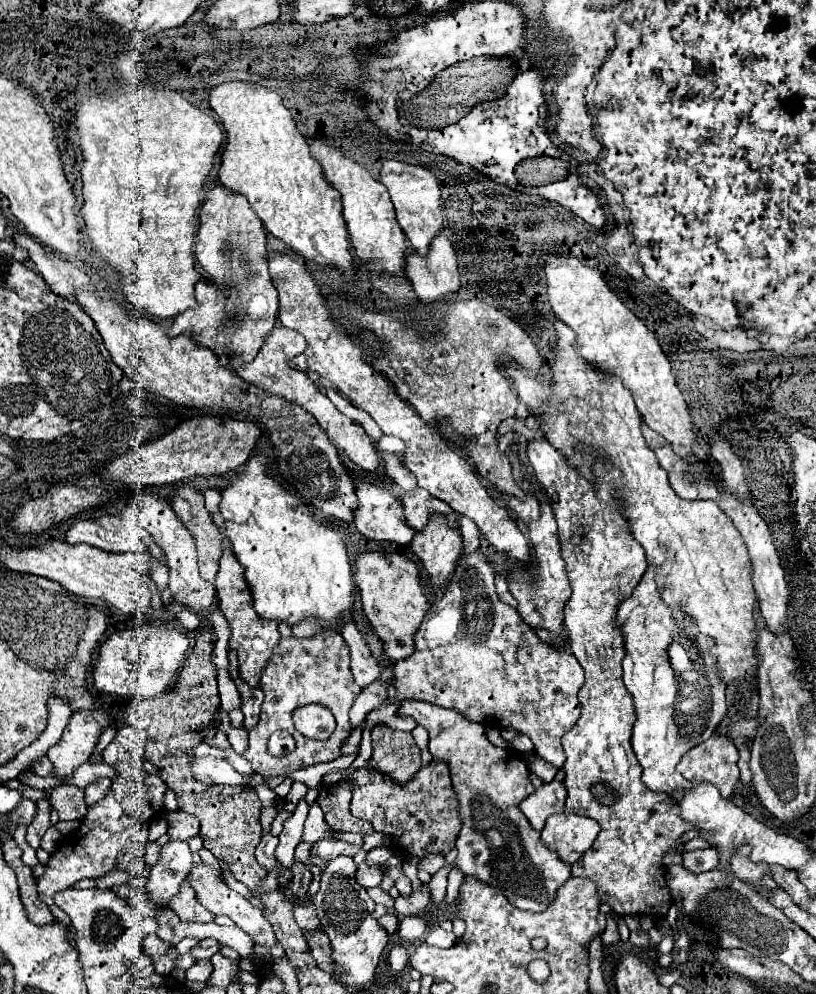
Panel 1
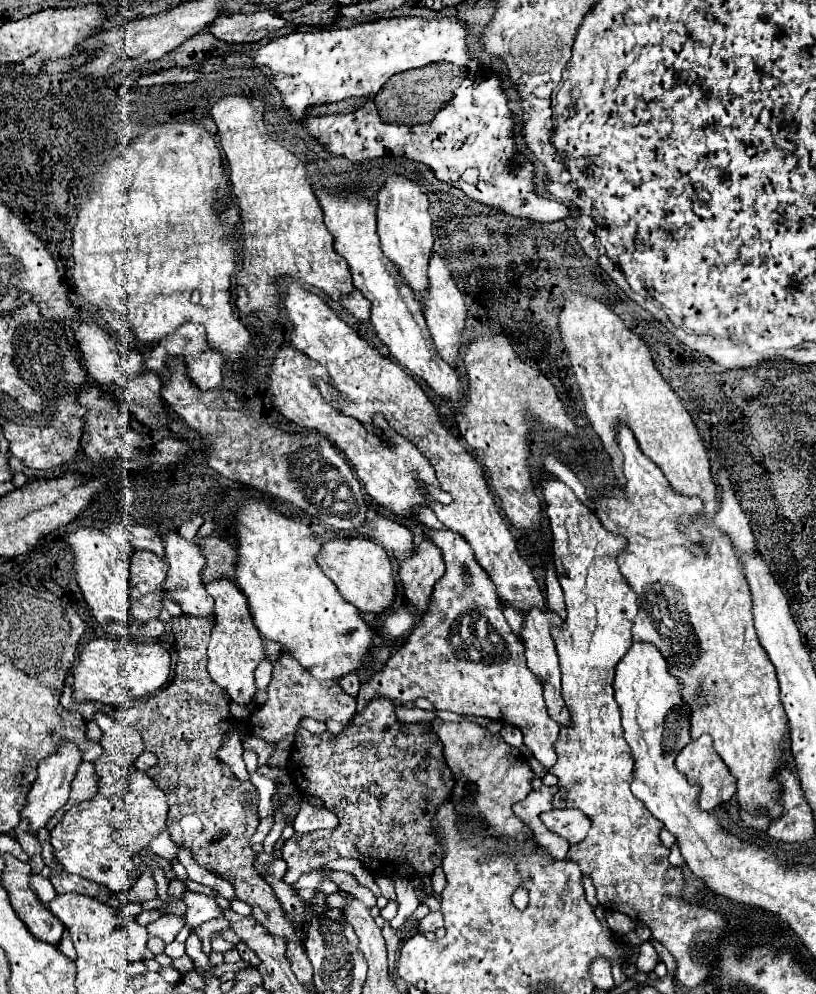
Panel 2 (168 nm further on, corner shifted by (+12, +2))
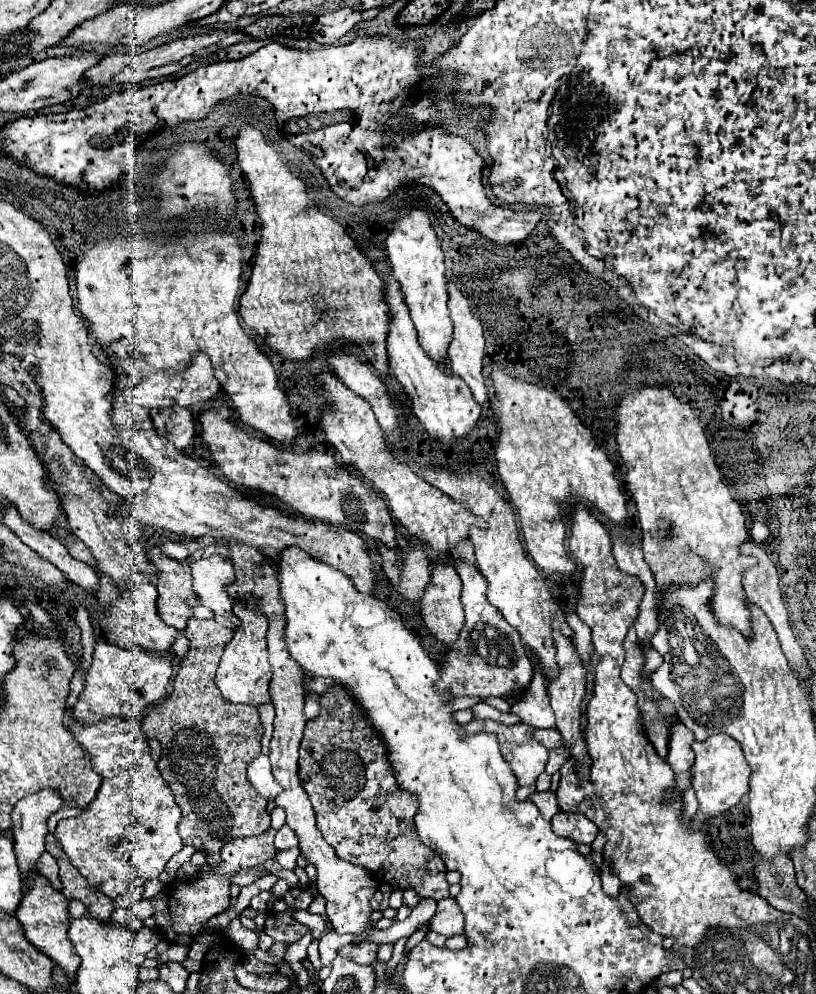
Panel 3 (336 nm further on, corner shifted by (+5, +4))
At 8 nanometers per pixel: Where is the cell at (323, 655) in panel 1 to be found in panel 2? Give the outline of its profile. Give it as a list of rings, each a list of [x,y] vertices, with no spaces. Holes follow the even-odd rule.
[[[281,653],[279,659],[275,661],[273,679],[271,679],[271,683],[267,687],[267,693],[269,693],[269,697],[267,697],[263,709],[259,709],[257,713],[251,715],[249,725],[251,725],[251,733],[255,737],[261,737],[267,743],[273,743],[275,753],[273,753],[273,757],[269,761],[271,767],[287,763],[287,753],[277,749],[277,741],[283,739],[289,733],[295,733],[299,717],[315,717],[315,719],[323,721],[333,735],[337,735],[337,733],[341,733],[347,727],[349,719],[355,715],[355,709],[357,709],[355,707],[357,705],[355,697],[347,695],[337,685],[337,681],[333,681],[333,679],[329,679],[329,681],[315,679],[289,653]]]

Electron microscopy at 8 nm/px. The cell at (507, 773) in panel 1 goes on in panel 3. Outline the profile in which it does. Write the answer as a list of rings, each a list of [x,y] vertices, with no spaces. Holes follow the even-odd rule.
[[[470,721],[470,723],[464,725],[464,731],[466,733],[484,733],[484,731],[496,733],[498,743],[500,743],[500,753],[506,759],[506,763],[512,767],[514,777],[518,779],[518,791],[516,791],[516,799],[518,801],[526,801],[528,795],[536,791],[536,779],[546,769],[548,751],[546,751],[546,747],[542,747],[538,741],[532,739],[534,727],[522,725],[522,723],[512,725],[512,727],[506,727],[506,725],[500,725],[500,723],[494,723],[494,721]]]

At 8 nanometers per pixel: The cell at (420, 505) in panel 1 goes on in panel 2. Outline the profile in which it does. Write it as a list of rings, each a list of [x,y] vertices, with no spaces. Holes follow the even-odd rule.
[[[425,527],[425,535],[441,549],[447,571],[435,585],[429,611],[403,647],[387,659],[379,673],[361,685],[357,711],[377,695],[403,703],[425,697],[437,711],[483,715],[517,725],[535,759],[545,769],[553,767],[557,761],[555,741],[559,725],[545,709],[543,685],[525,665],[525,647],[507,625],[491,579],[475,561],[473,549],[461,535],[455,535],[451,529],[435,531],[429,527]]]

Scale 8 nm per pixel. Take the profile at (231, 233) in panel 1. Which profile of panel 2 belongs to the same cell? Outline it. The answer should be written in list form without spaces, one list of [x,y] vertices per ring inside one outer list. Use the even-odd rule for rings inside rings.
[[[185,323],[181,325],[173,335],[169,335],[167,339],[163,339],[159,343],[159,347],[155,347],[149,355],[149,359],[143,363],[143,371],[155,371],[163,383],[167,383],[169,379],[169,369],[167,369],[167,361],[171,357],[183,357],[185,361],[185,367],[187,367],[187,373],[189,373],[189,379],[201,389],[201,391],[207,391],[207,389],[215,389],[221,379],[223,379],[223,369],[225,369],[225,359],[213,351],[209,345],[207,345],[207,339],[205,339],[205,329],[201,325],[195,325],[195,323]]]

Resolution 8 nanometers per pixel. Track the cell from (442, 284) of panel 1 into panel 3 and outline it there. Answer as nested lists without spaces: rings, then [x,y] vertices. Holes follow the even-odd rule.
[[[448,281],[446,283],[448,287],[448,309],[450,309],[450,319],[452,319],[452,325],[454,325],[454,333],[452,333],[452,341],[448,345],[448,357],[450,357],[450,365],[454,369],[454,373],[458,373],[466,385],[472,389],[476,401],[480,405],[486,403],[488,399],[488,389],[486,389],[486,381],[484,381],[484,375],[482,375],[482,357],[484,357],[484,329],[482,329],[482,323],[474,317],[470,305],[468,305],[468,299],[462,295],[462,291],[458,289],[458,285],[454,281]]]

